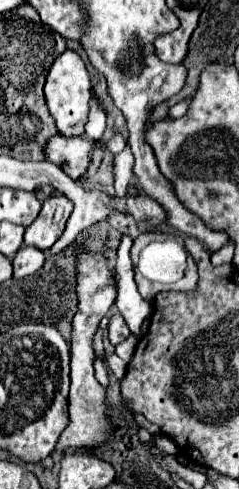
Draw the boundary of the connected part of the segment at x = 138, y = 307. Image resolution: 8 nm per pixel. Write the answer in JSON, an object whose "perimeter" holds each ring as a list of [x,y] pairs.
{"perimeter":[[[124,235],[122,245],[118,247],[118,261],[116,261],[116,269],[114,269],[114,281],[116,281],[114,307],[126,319],[130,331],[136,337],[140,337],[142,335],[142,323],[150,315],[152,307],[148,301],[144,301],[136,293],[132,261],[130,261],[130,253],[128,253],[130,247],[132,247],[132,239],[128,235]]]}

